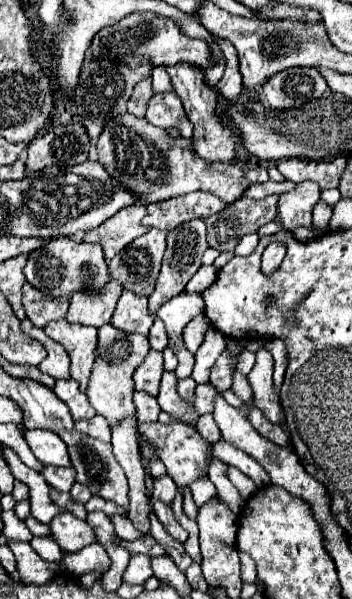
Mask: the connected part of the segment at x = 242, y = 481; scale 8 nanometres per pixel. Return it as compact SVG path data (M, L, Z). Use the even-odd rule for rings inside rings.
M229 466L229 468L227 468L227 478L231 480L231 484L239 490L241 498L245 498L245 500L251 496L251 492L257 492L255 482L253 482L249 476L245 476L241 470L233 468L233 466Z

